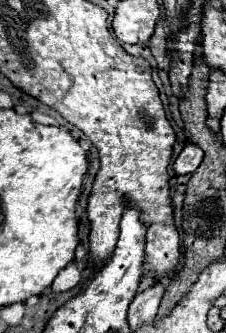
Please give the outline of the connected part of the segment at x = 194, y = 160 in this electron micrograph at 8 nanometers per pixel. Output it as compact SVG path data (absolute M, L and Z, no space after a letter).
M187 144L183 152L177 156L173 168L177 174L193 174L203 160L203 150L195 144Z

